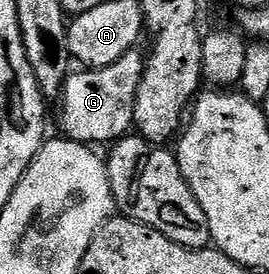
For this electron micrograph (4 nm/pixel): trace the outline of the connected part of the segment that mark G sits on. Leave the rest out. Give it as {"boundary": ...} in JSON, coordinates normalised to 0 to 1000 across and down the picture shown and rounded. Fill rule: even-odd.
{"boundary":[[[502,175],[483,182],[431,234],[401,234],[361,248],[305,248],[286,263],[264,266],[249,281],[238,321],[223,347],[216,387],[216,445],[230,456],[227,485],[257,504],[264,518],[316,518],[353,526],[349,518],[394,518],[420,526],[446,504],[472,500],[487,485],[498,453],[498,369],[506,336],[520,321],[528,266],[543,245],[543,215],[532,186]]]}

